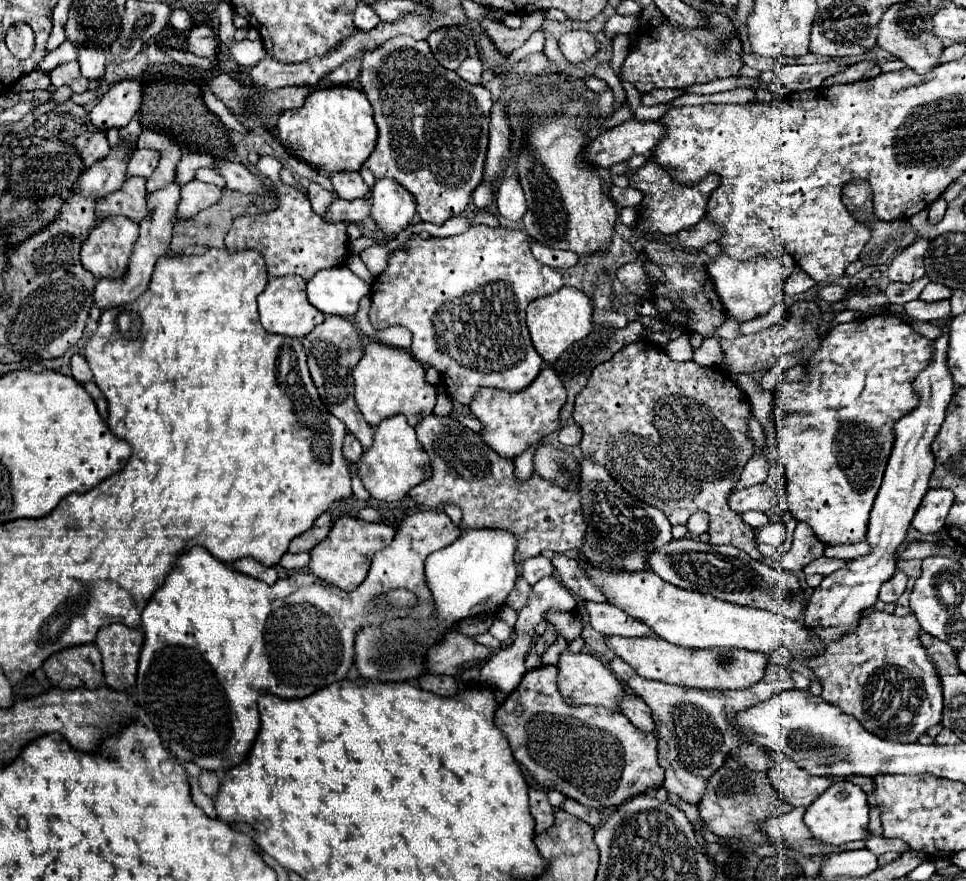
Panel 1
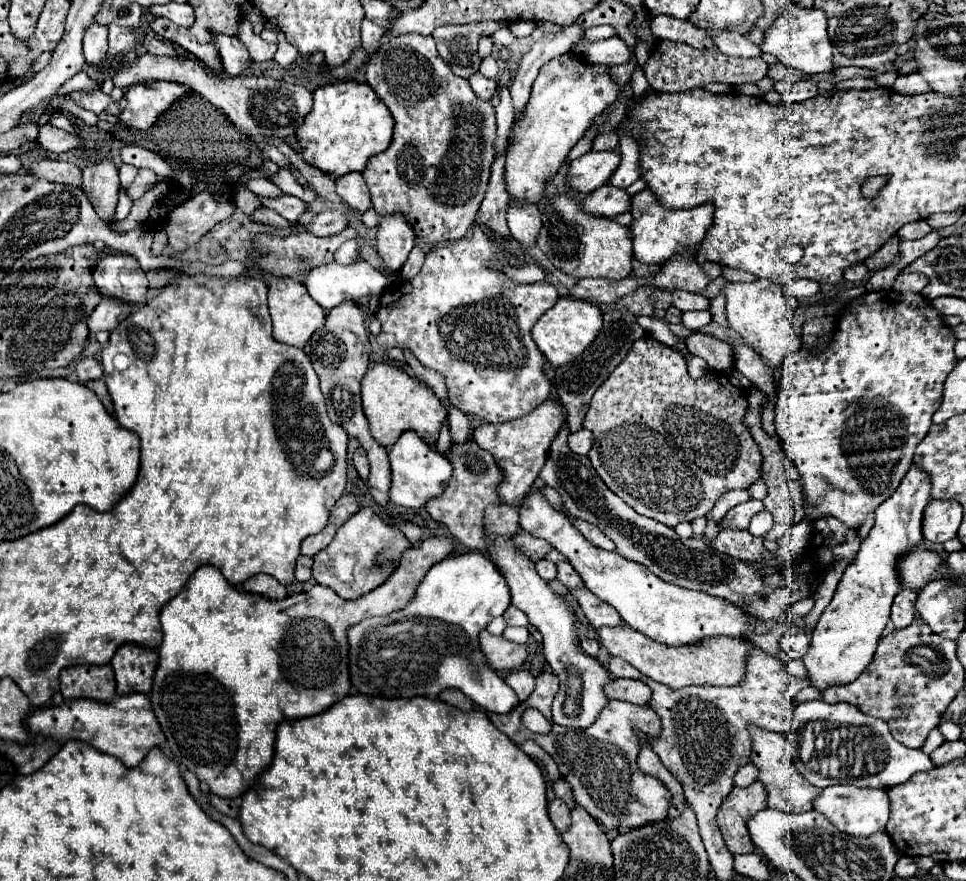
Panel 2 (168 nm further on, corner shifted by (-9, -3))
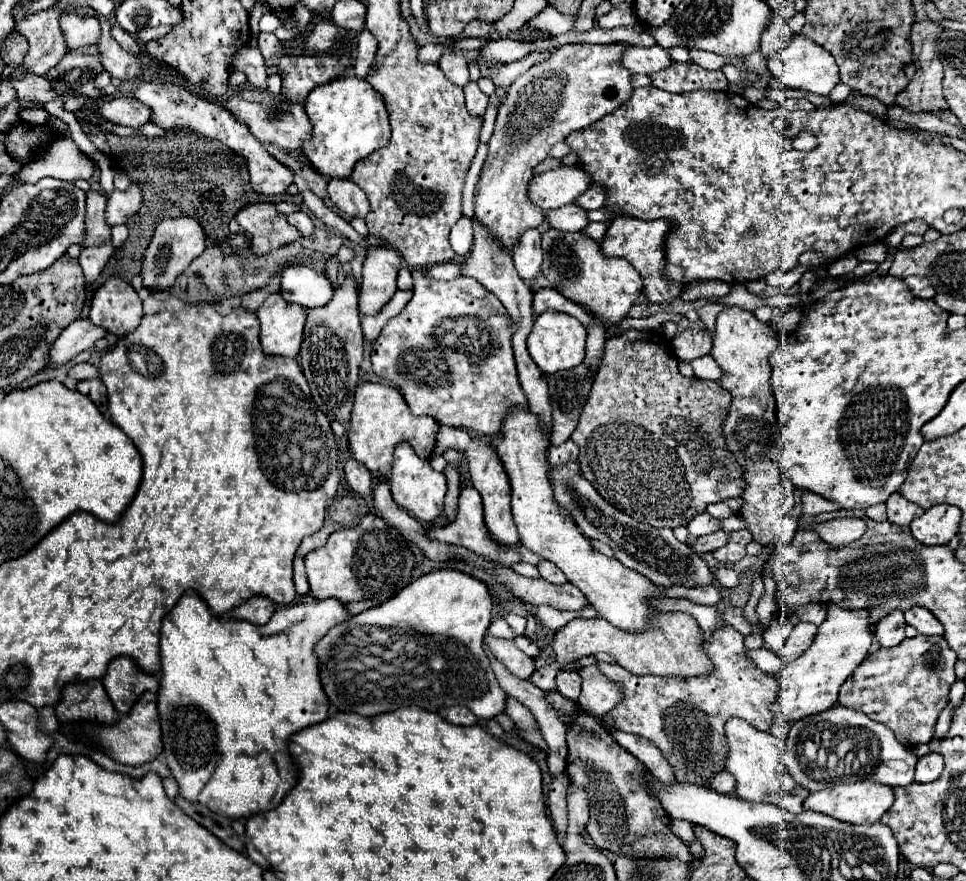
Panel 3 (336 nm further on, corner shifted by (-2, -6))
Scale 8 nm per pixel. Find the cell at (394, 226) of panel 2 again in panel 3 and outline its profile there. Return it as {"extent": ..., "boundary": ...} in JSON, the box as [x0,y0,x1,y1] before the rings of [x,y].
{"extent":[359,248,401,316],"boundary":[[[369,248],[363,264],[363,280],[359,292],[359,312],[365,316],[377,314],[397,290],[397,272],[401,268],[401,256],[395,248]]]}

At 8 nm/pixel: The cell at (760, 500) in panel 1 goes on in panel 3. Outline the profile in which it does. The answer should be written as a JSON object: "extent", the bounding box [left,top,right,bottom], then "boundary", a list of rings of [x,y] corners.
{"extent":[689,530,729,556],"boundary":[[[719,530],[719,532],[715,532],[715,534],[701,536],[701,538],[693,540],[693,542],[689,542],[689,546],[691,546],[691,550],[693,550],[695,554],[703,556],[703,554],[707,554],[707,552],[713,552],[713,550],[725,546],[725,544],[727,544],[727,538],[729,538],[729,534],[723,532],[723,530]]]}

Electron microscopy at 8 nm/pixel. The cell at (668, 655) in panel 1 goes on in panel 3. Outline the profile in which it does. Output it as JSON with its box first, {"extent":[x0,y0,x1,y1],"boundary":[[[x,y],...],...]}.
{"extent":[553,612,713,678],"boundary":[[[685,612],[653,614],[649,618],[649,626],[643,632],[621,630],[603,618],[593,618],[593,620],[575,618],[555,632],[553,650],[555,650],[561,670],[583,656],[591,656],[591,654],[599,654],[599,652],[607,652],[607,654],[615,656],[617,664],[621,664],[629,672],[641,674],[641,676],[655,674],[655,676],[687,678],[687,676],[707,674],[713,670],[711,660],[703,652],[701,628],[699,628],[697,620]]]}

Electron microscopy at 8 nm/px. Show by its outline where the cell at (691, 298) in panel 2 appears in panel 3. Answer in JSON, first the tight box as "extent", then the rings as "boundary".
{"extent":[699,302,725,332],"boundary":[[[709,302],[709,304],[705,304],[703,308],[699,308],[699,318],[701,318],[701,322],[705,324],[705,328],[709,330],[709,332],[715,332],[715,318],[717,318],[717,314],[723,310],[725,306],[723,304],[717,304],[717,302]]]}

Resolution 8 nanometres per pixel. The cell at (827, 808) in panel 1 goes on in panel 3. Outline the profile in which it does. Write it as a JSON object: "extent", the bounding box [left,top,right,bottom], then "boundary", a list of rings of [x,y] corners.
{"extent":[805,782,893,824],"boundary":[[[873,782],[841,784],[841,786],[833,786],[833,788],[813,792],[805,798],[805,810],[821,812],[821,814],[833,816],[833,818],[849,822],[849,824],[875,824],[891,808],[891,804],[893,804],[893,788],[873,784]]]}

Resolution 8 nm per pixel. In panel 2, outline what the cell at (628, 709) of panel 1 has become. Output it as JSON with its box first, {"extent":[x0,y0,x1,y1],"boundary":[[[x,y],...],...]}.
{"extent":[604,679,650,705],"boundary":[[[614,679],[608,687],[604,687],[610,699],[634,703],[634,705],[650,705],[650,687],[642,681],[634,679]]]}

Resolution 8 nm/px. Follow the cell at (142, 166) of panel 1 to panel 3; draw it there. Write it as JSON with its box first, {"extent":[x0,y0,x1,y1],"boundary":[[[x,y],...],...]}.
{"extent":[105,184,141,226],"boundary":[[[131,184],[127,192],[115,190],[107,200],[105,222],[109,226],[125,224],[129,220],[129,216],[139,210],[139,206],[141,206],[141,192],[139,192],[137,184]]]}

